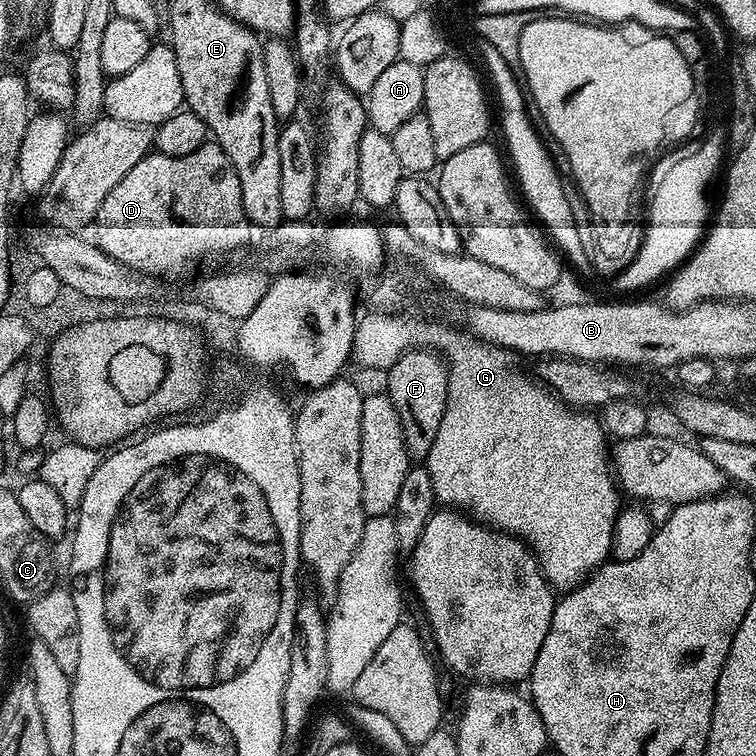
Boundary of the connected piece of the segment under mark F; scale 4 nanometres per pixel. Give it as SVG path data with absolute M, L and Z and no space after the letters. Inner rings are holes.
M412 349L404 352L398 362L387 369L385 376L384 390L398 410L408 457L414 462L425 461L434 444L434 437L438 434L445 402L448 400L447 363L431 349Z

